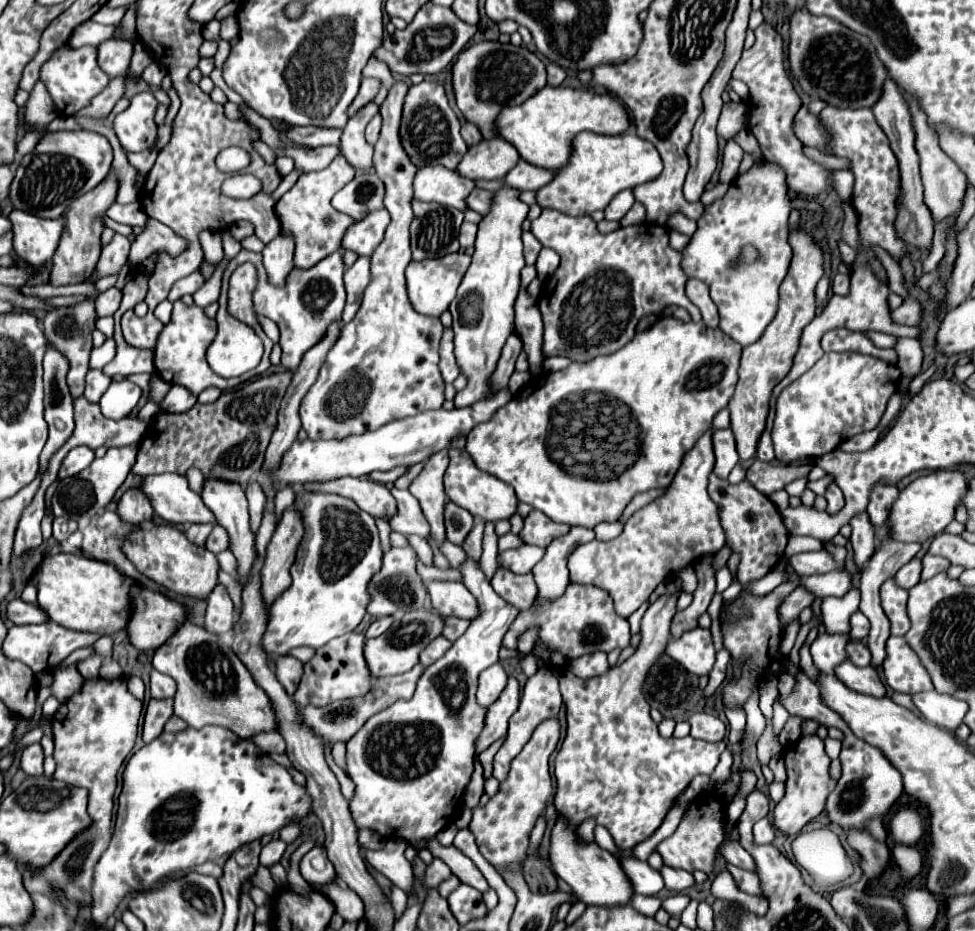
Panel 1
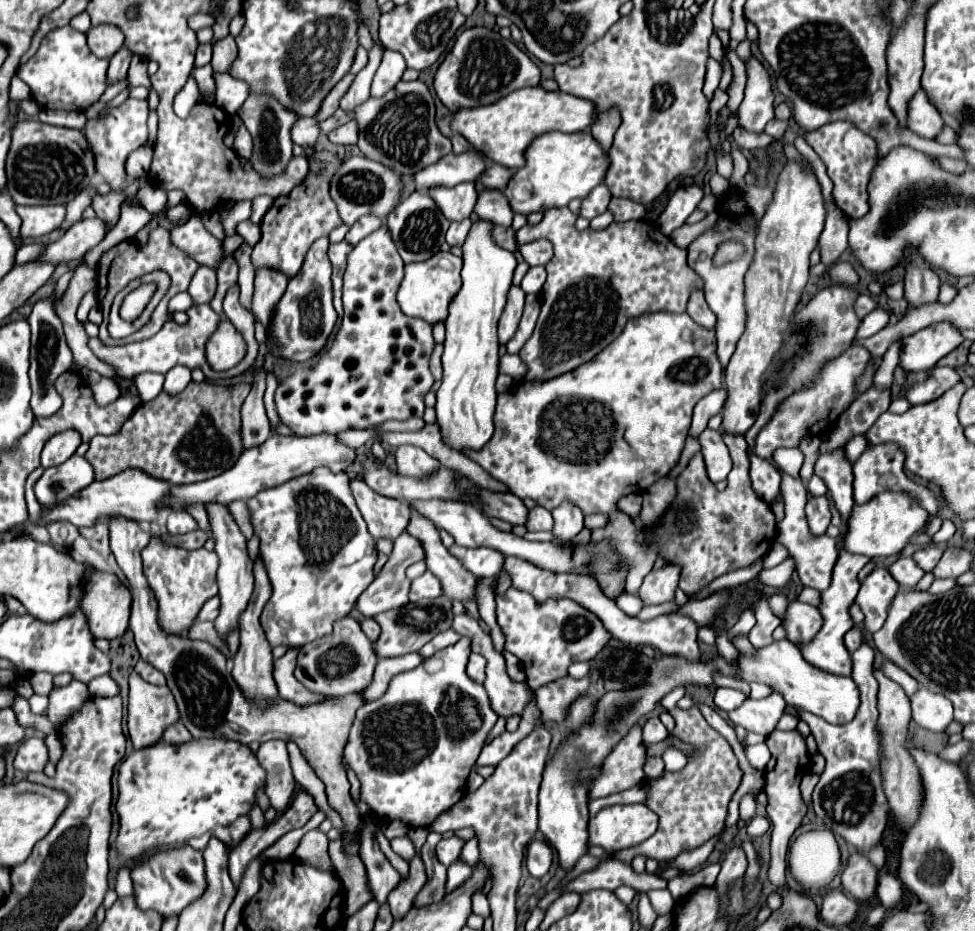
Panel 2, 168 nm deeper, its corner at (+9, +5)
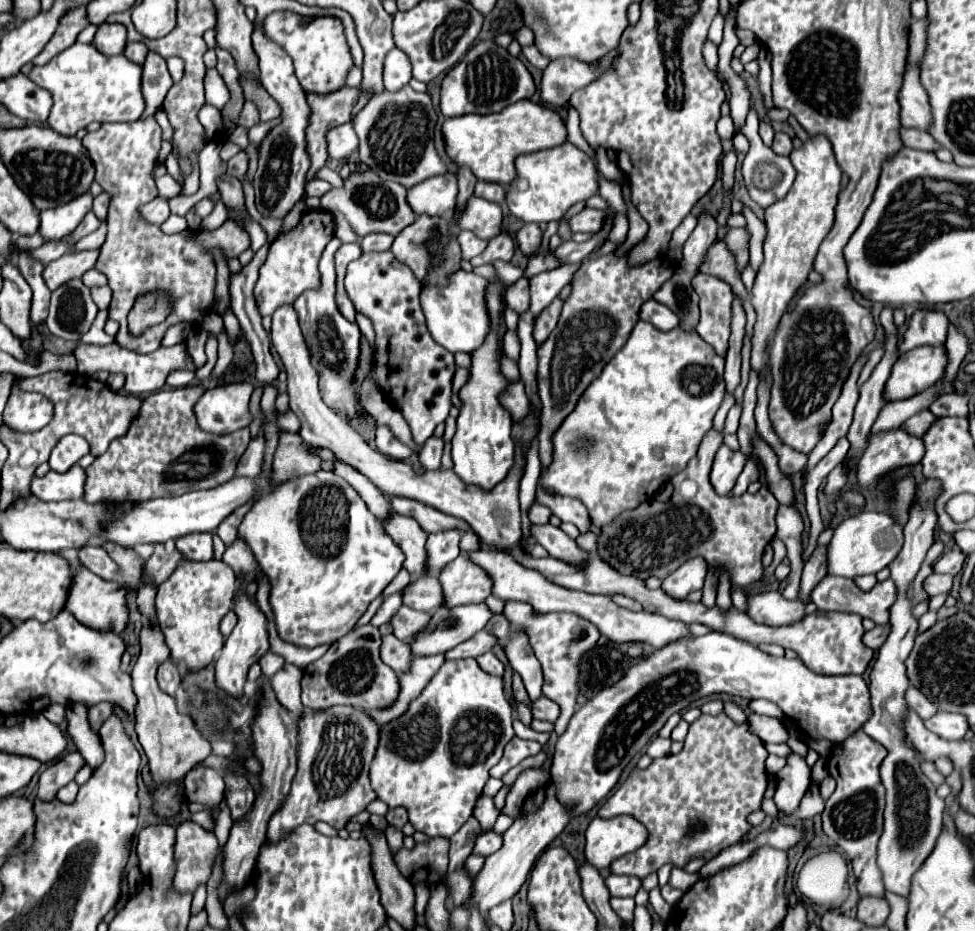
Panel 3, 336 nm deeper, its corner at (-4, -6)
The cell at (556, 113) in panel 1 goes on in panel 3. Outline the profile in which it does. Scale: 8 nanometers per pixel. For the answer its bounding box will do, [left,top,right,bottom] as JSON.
[441,100,567,186]

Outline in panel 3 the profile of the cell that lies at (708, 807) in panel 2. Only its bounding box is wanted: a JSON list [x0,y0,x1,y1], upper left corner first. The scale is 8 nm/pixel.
[597,712,769,878]

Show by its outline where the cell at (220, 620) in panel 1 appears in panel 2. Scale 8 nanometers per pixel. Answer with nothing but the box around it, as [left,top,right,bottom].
[198,595,220,621]

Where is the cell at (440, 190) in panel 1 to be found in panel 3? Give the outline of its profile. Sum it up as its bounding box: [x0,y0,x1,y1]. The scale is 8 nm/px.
[461,196,503,240]

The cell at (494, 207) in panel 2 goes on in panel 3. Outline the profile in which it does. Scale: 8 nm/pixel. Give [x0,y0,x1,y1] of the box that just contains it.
[517,224,543,258]

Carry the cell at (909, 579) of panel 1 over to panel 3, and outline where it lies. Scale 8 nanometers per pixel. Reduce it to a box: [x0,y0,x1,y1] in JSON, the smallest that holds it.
[925,574,953,596]

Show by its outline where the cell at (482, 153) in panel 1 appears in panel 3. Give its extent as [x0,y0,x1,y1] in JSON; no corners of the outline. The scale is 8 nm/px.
[407,174,457,216]

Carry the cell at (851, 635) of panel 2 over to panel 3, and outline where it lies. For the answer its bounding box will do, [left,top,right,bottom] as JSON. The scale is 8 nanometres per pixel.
[863,624,891,650]

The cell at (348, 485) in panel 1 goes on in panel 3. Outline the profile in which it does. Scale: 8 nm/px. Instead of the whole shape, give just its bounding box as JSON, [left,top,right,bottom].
[383,512,427,574]

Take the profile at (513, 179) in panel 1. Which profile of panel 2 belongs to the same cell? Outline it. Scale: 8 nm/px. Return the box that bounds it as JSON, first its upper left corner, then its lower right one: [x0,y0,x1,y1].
[480,163,514,189]

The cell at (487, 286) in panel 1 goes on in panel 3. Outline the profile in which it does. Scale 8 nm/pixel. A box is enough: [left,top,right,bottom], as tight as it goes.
[453,262,523,490]

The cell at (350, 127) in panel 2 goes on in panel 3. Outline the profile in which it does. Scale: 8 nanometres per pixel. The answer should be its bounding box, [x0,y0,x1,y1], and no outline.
[325,122,359,160]

